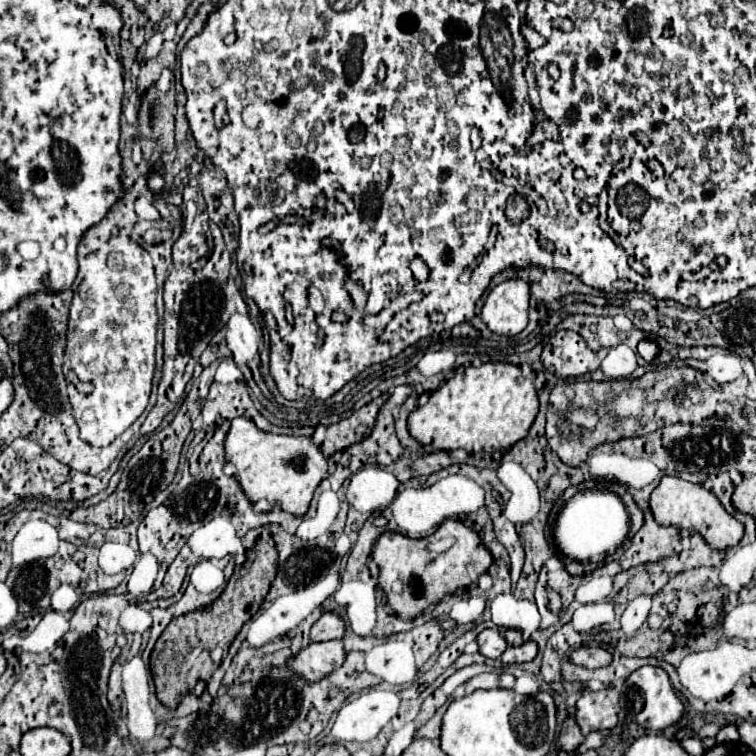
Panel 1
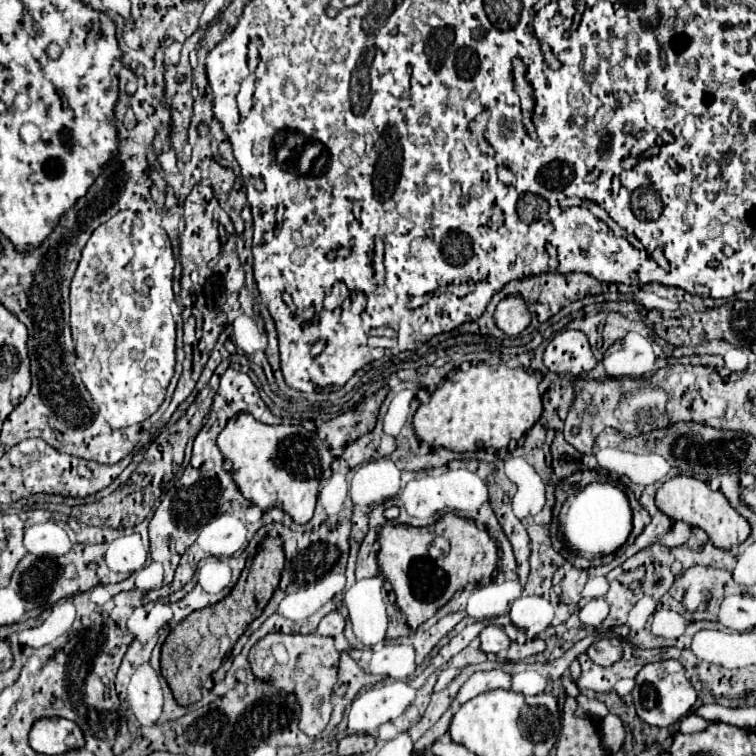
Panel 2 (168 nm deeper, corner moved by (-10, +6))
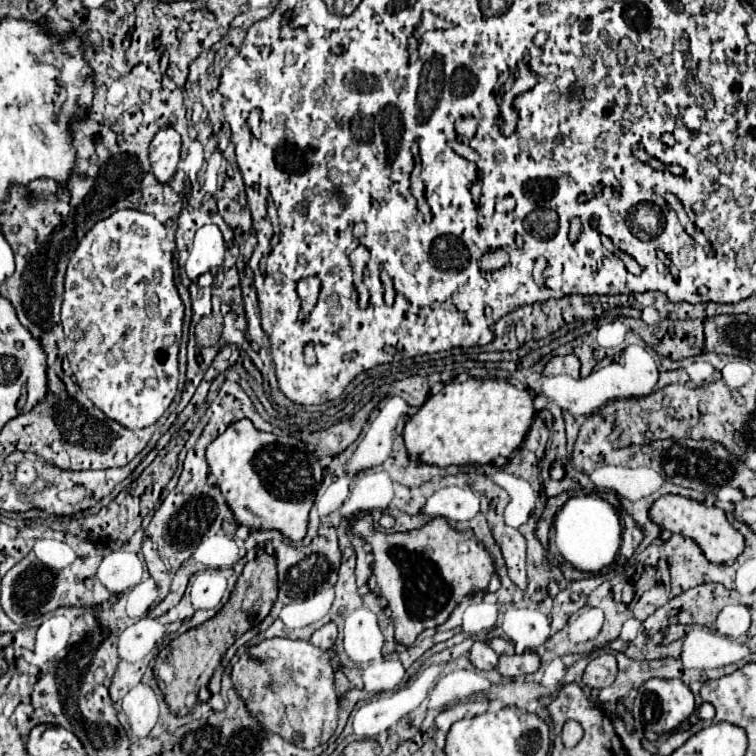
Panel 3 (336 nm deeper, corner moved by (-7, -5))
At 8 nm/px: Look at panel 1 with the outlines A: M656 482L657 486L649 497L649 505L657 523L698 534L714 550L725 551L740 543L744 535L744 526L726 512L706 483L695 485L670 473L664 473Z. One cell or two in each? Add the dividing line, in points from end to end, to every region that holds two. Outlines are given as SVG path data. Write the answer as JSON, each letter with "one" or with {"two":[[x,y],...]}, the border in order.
{"A":"one"}

